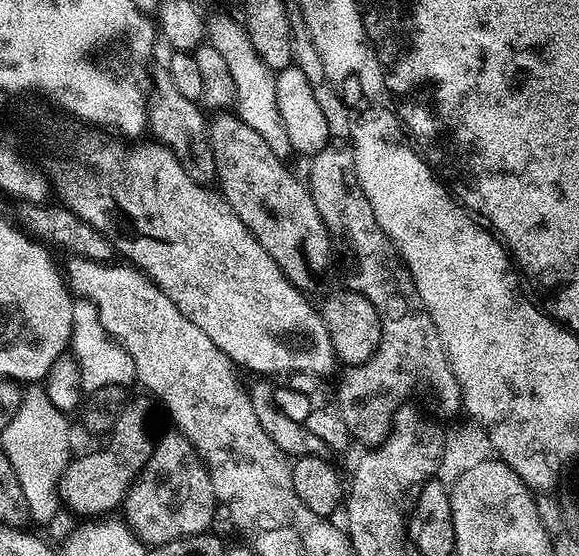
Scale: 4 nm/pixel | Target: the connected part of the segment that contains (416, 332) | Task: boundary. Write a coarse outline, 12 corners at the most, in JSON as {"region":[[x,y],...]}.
{"region":[[352,145],[312,155],[307,185],[381,339],[335,403],[385,441],[420,390],[453,418],[459,380],[412,276],[371,212]]}

